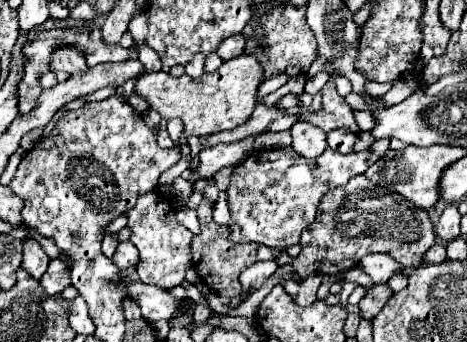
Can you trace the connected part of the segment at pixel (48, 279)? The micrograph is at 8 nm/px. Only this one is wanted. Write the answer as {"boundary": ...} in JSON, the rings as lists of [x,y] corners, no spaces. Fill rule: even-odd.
{"boundary":[[[56,258],[48,264],[48,270],[40,278],[44,290],[48,294],[60,294],[70,286],[70,274],[64,258]]]}

